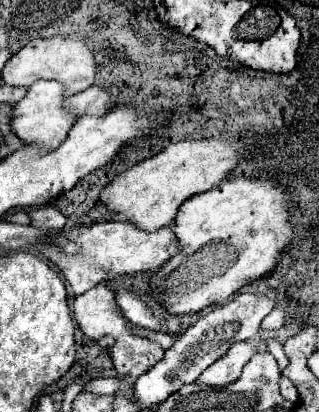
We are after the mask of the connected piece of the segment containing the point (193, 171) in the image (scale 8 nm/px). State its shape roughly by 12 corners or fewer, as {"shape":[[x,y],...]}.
{"shape":[[229,142],[169,144],[101,190],[143,230],[229,172]]}

